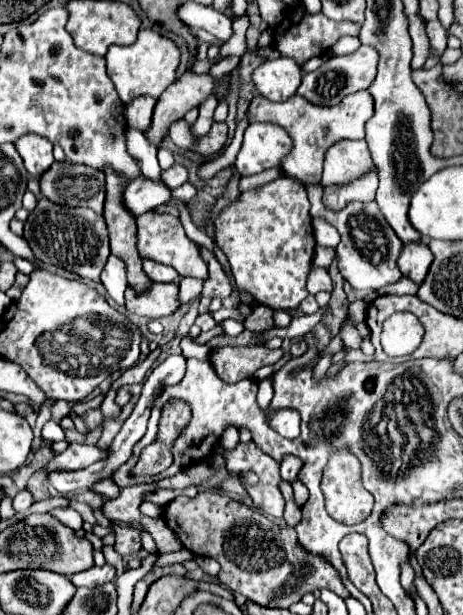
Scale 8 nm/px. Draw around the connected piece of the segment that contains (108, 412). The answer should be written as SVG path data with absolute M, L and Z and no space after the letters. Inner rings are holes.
M110 389L105 396L105 400L103 400L103 404L101 404L101 414L103 414L103 418L117 418L119 412L121 412L121 408L119 408L117 402L115 402L115 392L116 391Z

